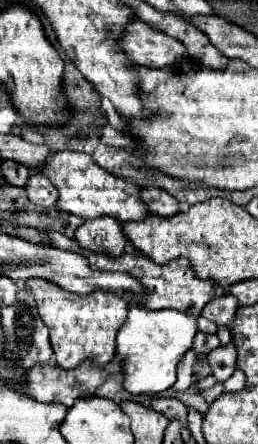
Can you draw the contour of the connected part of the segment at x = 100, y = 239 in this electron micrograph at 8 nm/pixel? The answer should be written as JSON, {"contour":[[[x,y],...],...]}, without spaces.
{"contour":[[[110,216],[84,220],[84,224],[76,228],[74,238],[80,246],[90,248],[94,252],[110,254],[110,256],[120,256],[126,248],[122,224],[116,222],[116,218],[110,218]]]}

